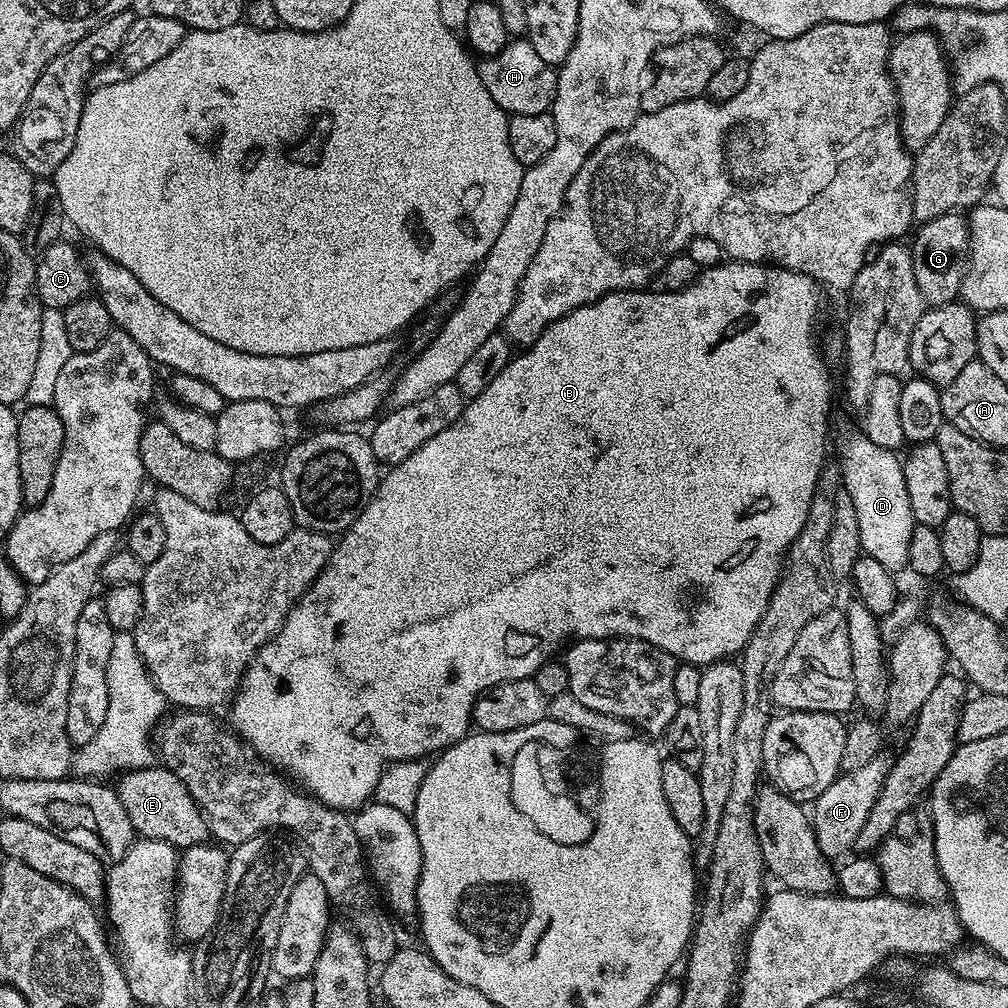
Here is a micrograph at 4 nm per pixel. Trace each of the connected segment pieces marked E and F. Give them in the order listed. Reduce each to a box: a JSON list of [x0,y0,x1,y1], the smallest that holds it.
[[116,766,210,850],[810,755,893,858]]

